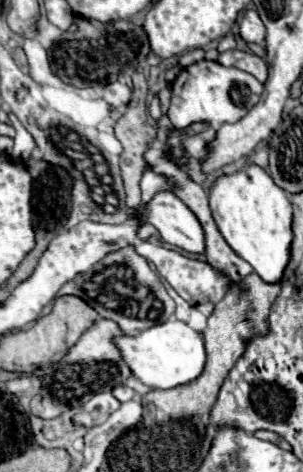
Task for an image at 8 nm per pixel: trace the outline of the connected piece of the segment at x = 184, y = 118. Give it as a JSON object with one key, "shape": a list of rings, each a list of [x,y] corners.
{"shape":[[[198,61],[186,69],[182,69],[172,83],[172,103],[168,109],[168,117],[176,131],[186,131],[192,123],[208,123],[208,127],[202,133],[190,135],[182,141],[184,149],[198,159],[202,155],[204,145],[214,139],[214,131],[218,131],[224,123],[236,123],[260,101],[262,85],[258,79],[246,71],[240,71],[236,67],[224,67],[218,61]]]}

